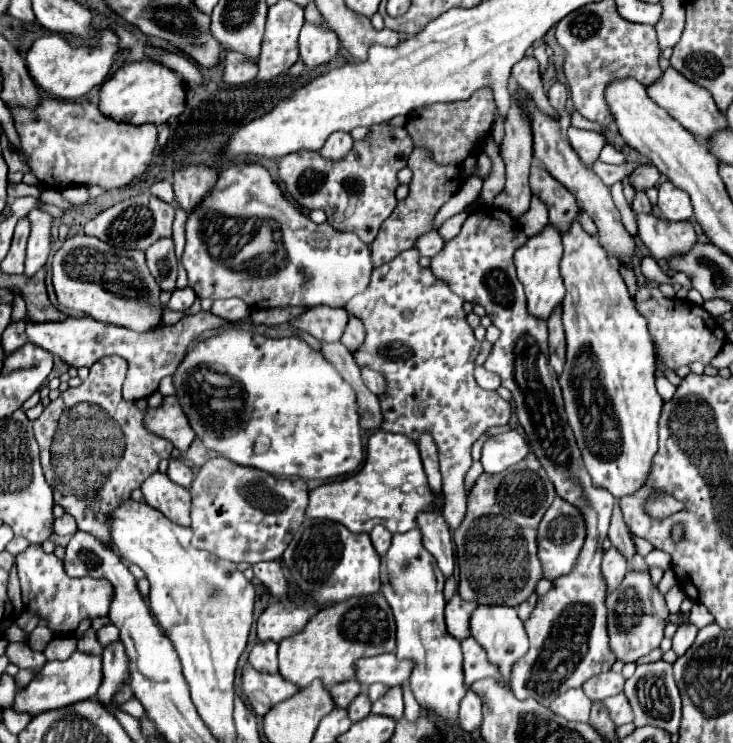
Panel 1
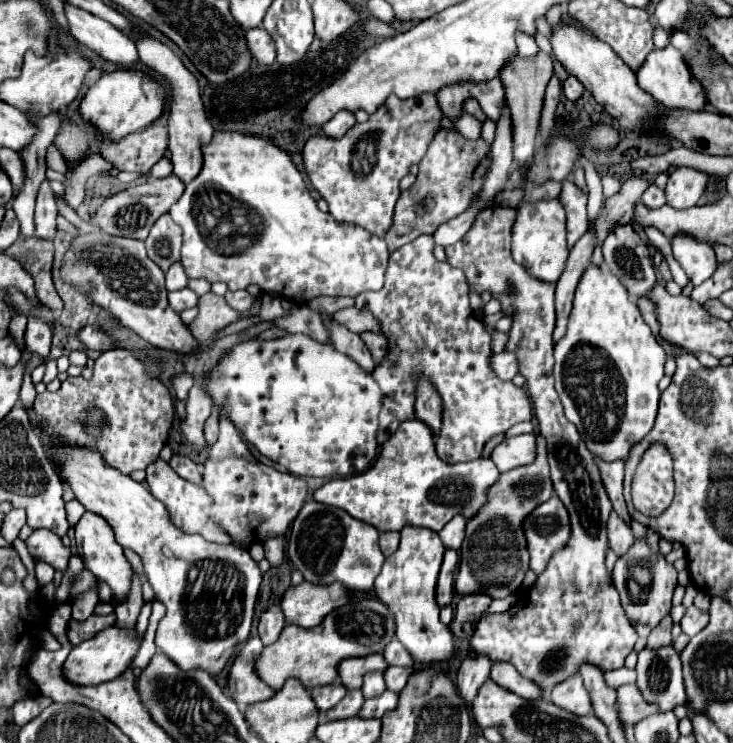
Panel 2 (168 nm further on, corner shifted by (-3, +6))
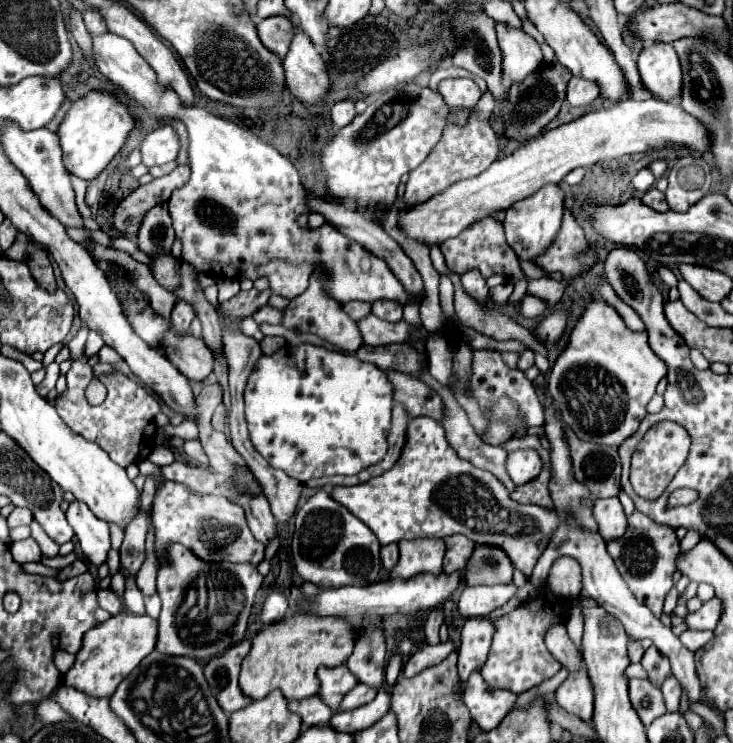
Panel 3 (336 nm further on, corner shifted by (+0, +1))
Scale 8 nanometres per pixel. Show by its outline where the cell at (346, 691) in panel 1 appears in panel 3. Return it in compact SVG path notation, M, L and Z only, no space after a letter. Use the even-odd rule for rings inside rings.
M316 695L310 699L302 699L302 701L290 701L288 709L292 713L300 715L300 719L306 727L328 723L328 717L332 715L332 709L328 709L328 705L324 705Z

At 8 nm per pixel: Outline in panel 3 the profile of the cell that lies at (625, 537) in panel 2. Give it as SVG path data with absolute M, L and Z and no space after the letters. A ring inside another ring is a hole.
M618 497L594 499L592 513L598 521L598 533L604 537L604 541L620 537L626 531L626 515Z

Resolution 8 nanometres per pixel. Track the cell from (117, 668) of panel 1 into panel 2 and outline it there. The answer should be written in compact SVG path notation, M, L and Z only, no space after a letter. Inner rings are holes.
M135 574L133 576L133 588L131 588L127 600L115 606L115 614L117 614L115 626L125 628L125 630L133 630L135 622L137 622L137 616L139 616L139 610L141 610L143 604L145 602L141 598L141 582L139 582L139 578Z

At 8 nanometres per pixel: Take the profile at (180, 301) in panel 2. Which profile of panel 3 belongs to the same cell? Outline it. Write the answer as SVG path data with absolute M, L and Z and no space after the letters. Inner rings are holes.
M178 301L178 303L174 305L174 309L172 309L172 315L170 315L170 319L172 319L172 329L174 329L178 335L188 333L190 323L192 323L194 317L196 317L196 313L194 313L192 305L188 305L186 301Z

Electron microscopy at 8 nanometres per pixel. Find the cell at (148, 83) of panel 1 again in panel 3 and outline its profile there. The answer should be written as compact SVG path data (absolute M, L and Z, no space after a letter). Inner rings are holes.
M106 91L86 93L84 97L72 103L70 111L66 113L64 121L56 131L66 169L84 181L96 179L112 161L112 157L122 149L132 129L134 129L132 113L112 93L106 93Z

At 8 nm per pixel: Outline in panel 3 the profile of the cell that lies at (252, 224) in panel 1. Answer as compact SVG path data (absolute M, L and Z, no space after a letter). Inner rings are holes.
M112 33L92 37L92 39L94 39L96 65L102 75L106 75L120 89L124 89L132 101L142 105L158 121L164 121L164 123L182 121L186 125L188 161L190 161L192 175L188 183L176 189L176 193L172 193L172 197L168 199L174 231L184 245L182 247L184 261L192 263L198 271L210 273L210 275L222 273L224 277L252 279L252 281L256 281L258 277L268 277L272 291L286 299L292 299L304 293L304 289L308 287L312 269L320 263L328 271L328 277L324 279L326 291L342 303L348 303L348 301L372 303L378 299L396 301L400 305L416 303L414 295L404 289L404 285L396 279L396 275L388 269L388 265L380 261L380 257L376 257L374 253L368 253L368 249L364 249L360 243L340 237L340 233L336 233L332 225L308 229L308 209L304 205L306 191L300 183L298 171L284 155L272 149L272 145L264 143L248 129L242 129L232 121L216 117L202 107L184 105L172 89L162 87L158 83L154 69L138 55L138 51L128 39L116 37Z

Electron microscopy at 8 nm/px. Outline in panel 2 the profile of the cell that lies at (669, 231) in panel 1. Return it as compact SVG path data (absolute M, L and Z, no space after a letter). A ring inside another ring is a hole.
M677 232L669 240L671 240L671 250L675 260L687 272L693 286L699 286L711 276L711 272L715 272L717 260L709 244L685 232Z

